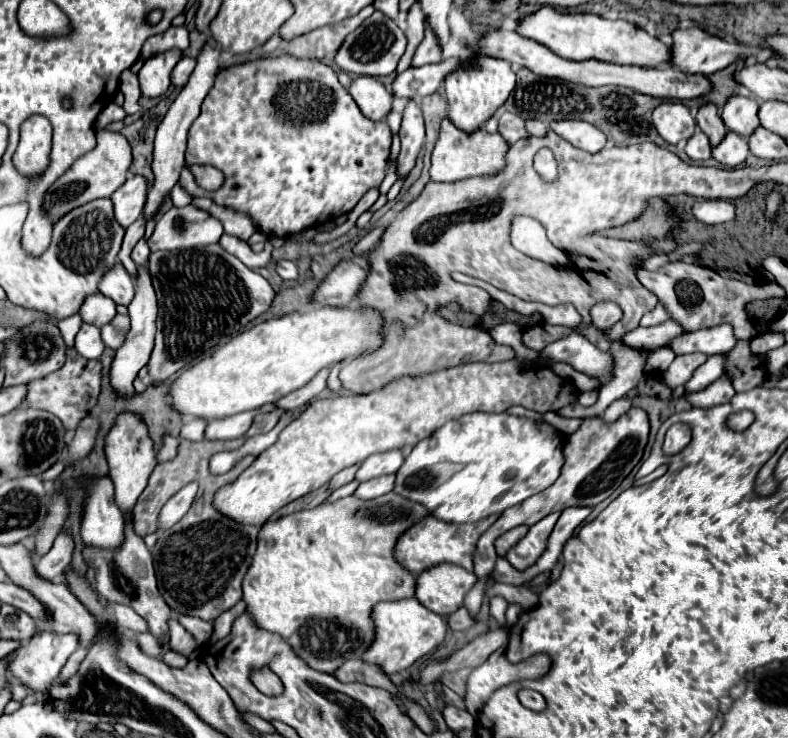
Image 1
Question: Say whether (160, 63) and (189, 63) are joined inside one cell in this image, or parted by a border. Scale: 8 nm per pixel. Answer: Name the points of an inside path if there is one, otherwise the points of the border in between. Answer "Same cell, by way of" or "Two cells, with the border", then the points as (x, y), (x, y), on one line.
Two cells, with the border (171, 85), (170, 77), (173, 68), (175, 68), (177, 62), (181, 60), (183, 54)

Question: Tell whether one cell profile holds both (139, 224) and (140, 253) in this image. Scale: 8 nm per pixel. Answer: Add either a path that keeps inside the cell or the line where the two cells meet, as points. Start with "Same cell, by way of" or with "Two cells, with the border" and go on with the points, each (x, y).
Two cells, with the border (137, 266), (135, 262), (131, 260), (130, 255), (133, 246), (135, 246), (135, 244), (141, 238), (144, 238)

